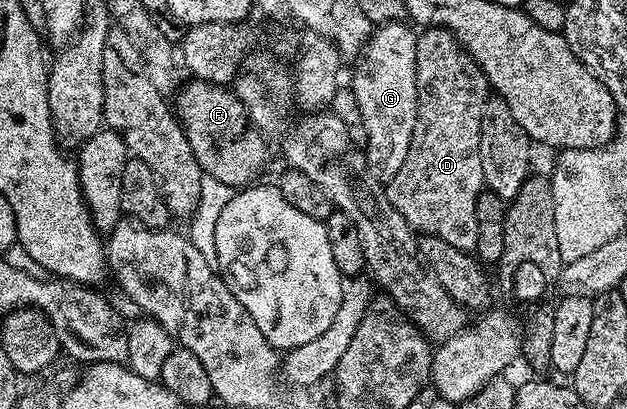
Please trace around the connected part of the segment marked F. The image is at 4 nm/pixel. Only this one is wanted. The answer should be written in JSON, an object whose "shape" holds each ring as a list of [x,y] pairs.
{"shape":[[[188,80],[179,87],[180,103],[175,103],[174,113],[184,127],[186,140],[190,140],[190,148],[194,152],[194,160],[198,160],[200,169],[207,177],[222,180],[230,188],[247,188],[257,181],[256,178],[264,170],[268,162],[268,146],[260,138],[252,138],[249,142],[240,142],[244,133],[250,127],[250,115],[243,100],[236,95],[235,89],[224,84],[203,82],[201,80]]]}

